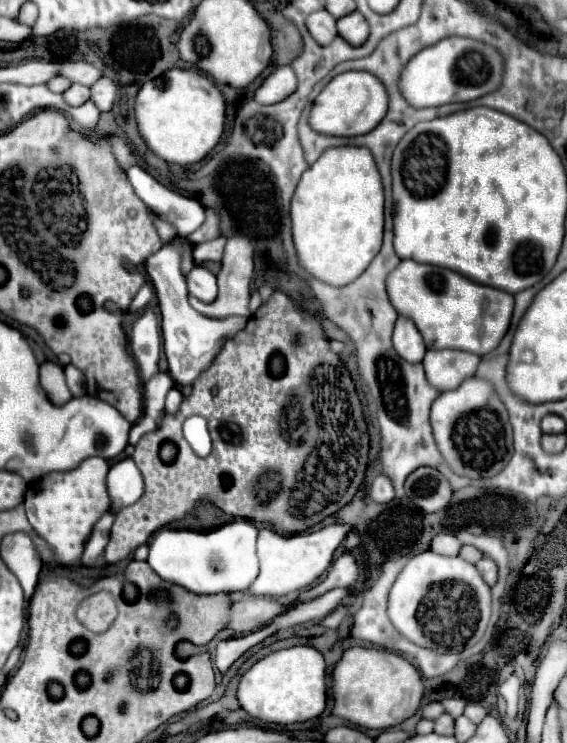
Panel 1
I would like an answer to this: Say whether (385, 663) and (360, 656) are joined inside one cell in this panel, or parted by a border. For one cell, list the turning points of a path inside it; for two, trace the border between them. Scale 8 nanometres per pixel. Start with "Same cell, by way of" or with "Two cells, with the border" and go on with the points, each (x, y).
Same cell, by way of (373, 658)

